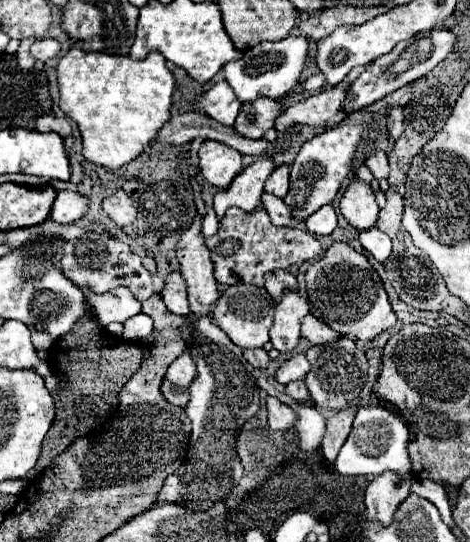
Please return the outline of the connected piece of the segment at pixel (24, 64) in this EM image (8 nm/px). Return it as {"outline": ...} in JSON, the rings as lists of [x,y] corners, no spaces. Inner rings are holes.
{"outline":[[[30,37],[30,39],[20,41],[20,49],[18,49],[18,53],[16,53],[18,65],[20,65],[24,71],[28,71],[28,69],[34,67],[34,57],[30,55],[30,47],[32,47],[34,41],[36,41],[36,37]]]}

